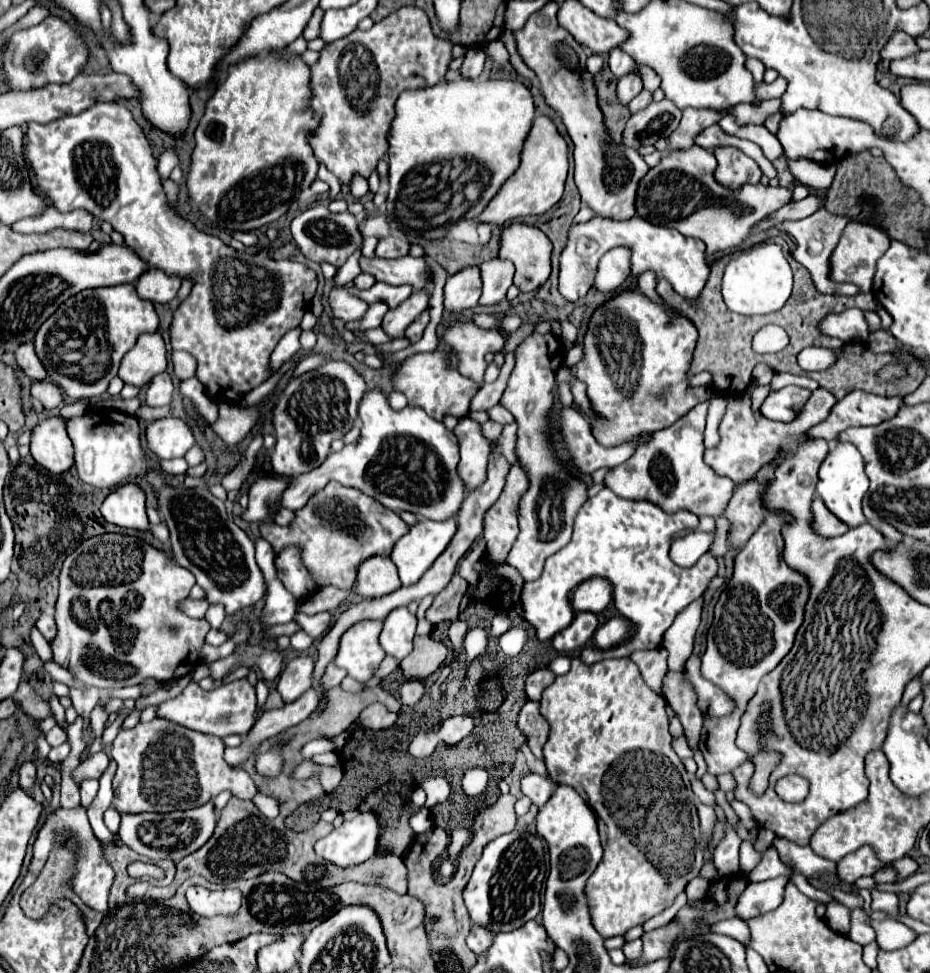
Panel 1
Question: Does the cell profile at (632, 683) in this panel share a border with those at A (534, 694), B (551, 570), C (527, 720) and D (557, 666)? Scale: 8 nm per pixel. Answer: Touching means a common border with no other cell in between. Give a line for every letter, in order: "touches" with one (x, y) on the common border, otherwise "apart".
A: touches (545, 688)
B: touches (598, 661)
C: touches (549, 729)
D: touches (568, 671)

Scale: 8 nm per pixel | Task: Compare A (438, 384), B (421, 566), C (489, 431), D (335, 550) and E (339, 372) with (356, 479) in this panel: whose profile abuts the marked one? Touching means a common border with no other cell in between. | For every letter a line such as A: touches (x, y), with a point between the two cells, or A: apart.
A: touches (425, 411)
B: touches (436, 519)
C: apart
D: touches (355, 489)
E: touches (311, 469)

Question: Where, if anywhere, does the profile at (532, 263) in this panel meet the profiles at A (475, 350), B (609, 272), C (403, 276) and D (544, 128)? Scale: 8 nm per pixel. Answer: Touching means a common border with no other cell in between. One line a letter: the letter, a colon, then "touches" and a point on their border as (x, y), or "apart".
A: apart
B: apart
C: apart
D: touches (510, 221)

